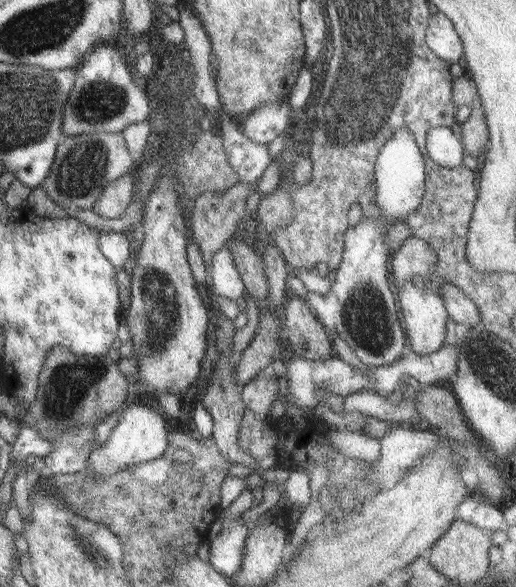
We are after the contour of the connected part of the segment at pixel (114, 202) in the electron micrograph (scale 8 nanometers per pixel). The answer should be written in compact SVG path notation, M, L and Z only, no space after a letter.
M129 174L120 176L105 186L105 190L91 206L93 212L106 219L122 217L132 199L133 189L133 177Z

